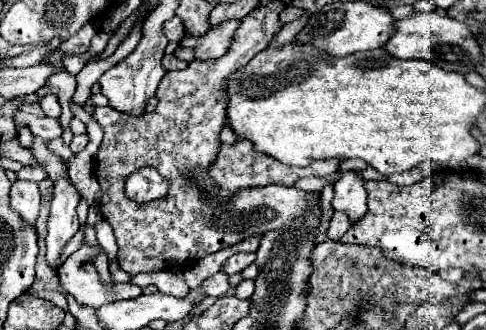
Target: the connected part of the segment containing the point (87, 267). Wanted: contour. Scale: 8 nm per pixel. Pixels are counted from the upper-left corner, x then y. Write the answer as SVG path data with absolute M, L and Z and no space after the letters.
M82 245L58 269L58 281L62 289L72 295L80 305L96 309L112 301L134 299L142 295L142 289L132 283L114 283L114 289L104 287L98 279L96 267L92 265L92 257L94 249Z

